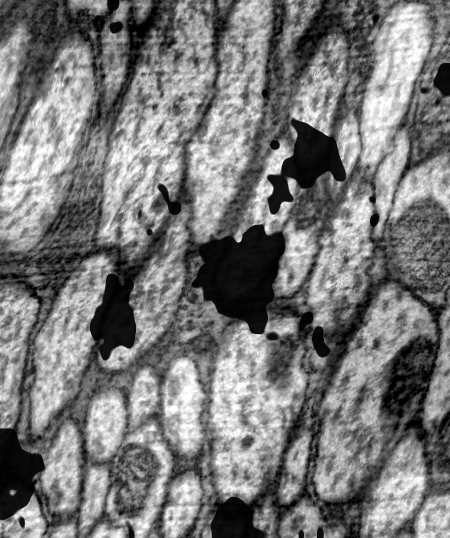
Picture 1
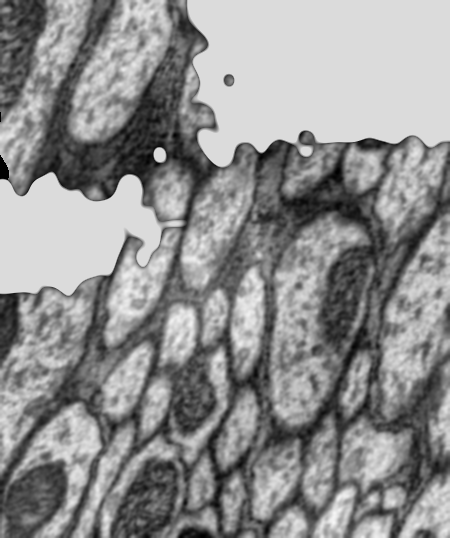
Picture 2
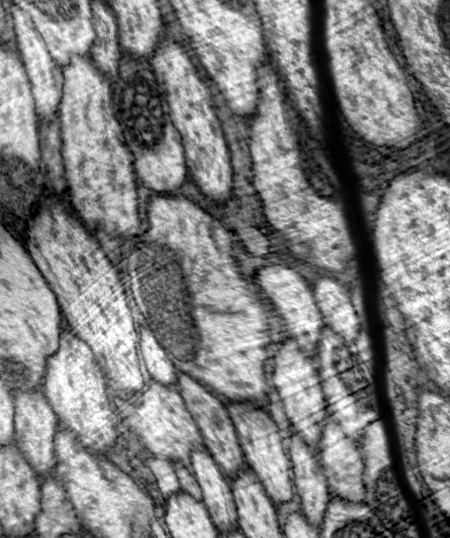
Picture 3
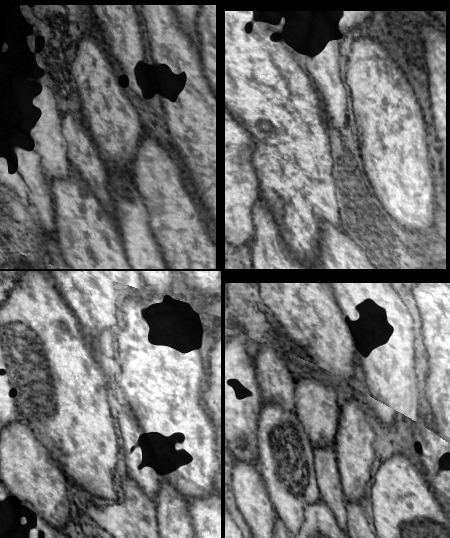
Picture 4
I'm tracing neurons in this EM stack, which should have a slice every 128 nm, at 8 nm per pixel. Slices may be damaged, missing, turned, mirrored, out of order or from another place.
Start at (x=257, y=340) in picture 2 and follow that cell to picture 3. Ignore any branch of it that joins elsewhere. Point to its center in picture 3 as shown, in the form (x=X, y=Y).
(x=287, y=290)

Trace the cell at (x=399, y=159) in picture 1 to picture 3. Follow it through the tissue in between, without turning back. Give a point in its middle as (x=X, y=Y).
(x=47, y=86)

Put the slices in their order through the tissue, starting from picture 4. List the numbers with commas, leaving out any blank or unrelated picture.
4, 1, 2, 3

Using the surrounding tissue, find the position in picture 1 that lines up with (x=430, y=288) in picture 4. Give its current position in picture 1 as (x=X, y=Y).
(x=17, y=305)

